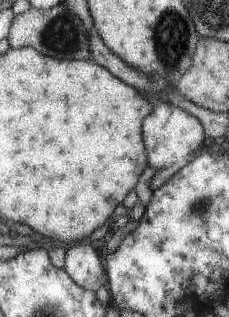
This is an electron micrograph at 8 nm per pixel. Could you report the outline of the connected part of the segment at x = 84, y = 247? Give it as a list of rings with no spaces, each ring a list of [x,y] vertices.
[[[86,240],[73,244],[67,250],[62,270],[84,290],[96,292],[107,284],[103,264],[90,242]]]

